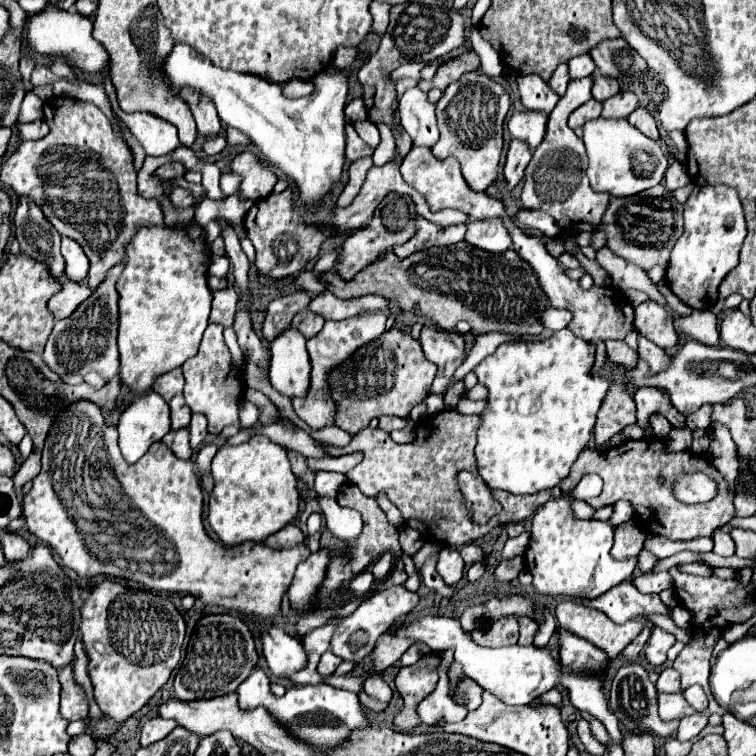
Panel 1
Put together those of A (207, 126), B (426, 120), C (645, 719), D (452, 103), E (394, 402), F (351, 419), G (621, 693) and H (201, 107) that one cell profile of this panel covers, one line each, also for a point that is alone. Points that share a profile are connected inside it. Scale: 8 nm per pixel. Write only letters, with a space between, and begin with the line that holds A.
A H
B
C G
D
E F

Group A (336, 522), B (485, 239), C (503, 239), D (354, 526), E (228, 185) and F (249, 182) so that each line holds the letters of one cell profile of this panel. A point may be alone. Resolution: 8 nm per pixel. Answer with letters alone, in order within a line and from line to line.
A D
B C
E
F

